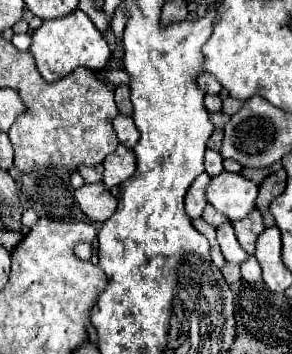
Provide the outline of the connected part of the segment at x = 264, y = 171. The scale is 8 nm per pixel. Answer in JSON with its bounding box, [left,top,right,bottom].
[242,168,272,184]

